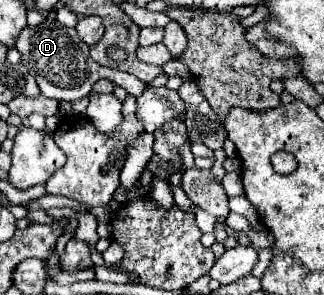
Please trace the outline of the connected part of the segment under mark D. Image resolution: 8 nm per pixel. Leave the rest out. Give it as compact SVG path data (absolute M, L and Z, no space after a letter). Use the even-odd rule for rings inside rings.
M44 21L34 29L26 27L16 41L16 49L22 53L22 65L36 79L42 95L56 101L76 101L90 95L92 85L98 79L110 79L134 97L140 97L140 93L144 93L144 89L148 87L144 81L140 81L130 73L108 69L92 61L88 45L80 41L80 37L76 35L76 29L68 29L58 21Z

